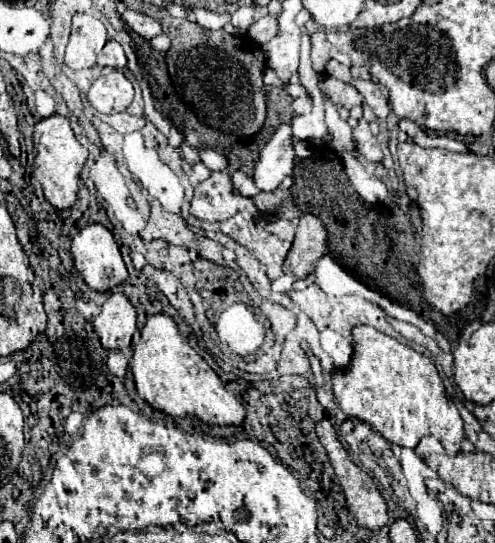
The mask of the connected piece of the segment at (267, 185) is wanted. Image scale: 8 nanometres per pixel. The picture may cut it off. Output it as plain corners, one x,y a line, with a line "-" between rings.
280,124
270,142
260,150
254,184
260,190
276,190
294,172
294,136
290,124

